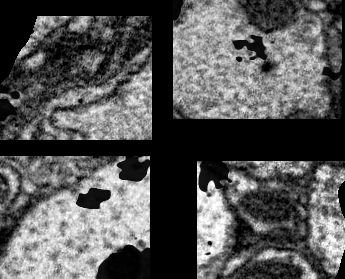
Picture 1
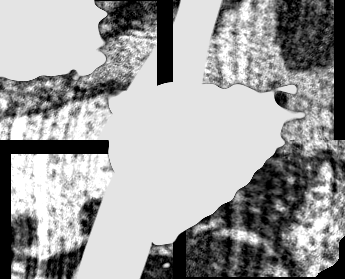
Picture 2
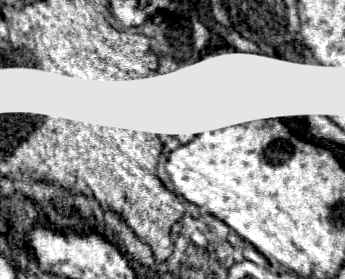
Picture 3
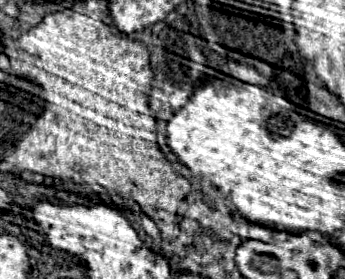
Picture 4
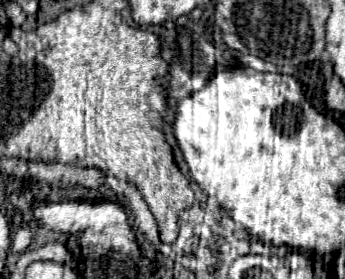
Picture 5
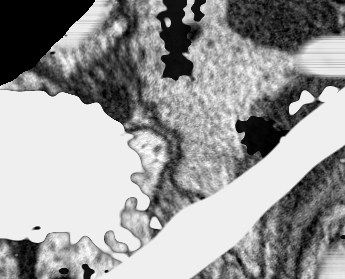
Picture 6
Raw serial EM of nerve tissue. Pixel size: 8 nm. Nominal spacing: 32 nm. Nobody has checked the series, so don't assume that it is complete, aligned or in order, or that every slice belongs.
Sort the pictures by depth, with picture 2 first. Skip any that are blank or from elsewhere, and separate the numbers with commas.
2, 6, 1, 5, 3, 4

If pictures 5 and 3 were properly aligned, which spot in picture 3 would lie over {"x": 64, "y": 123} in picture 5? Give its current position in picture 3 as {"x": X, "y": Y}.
{"x": 57, "y": 152}

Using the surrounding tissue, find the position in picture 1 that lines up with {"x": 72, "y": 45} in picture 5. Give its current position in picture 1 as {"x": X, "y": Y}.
{"x": 294, "y": 61}

